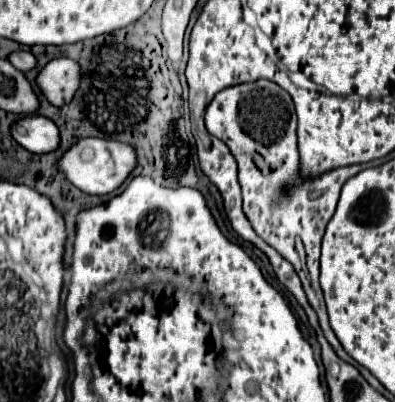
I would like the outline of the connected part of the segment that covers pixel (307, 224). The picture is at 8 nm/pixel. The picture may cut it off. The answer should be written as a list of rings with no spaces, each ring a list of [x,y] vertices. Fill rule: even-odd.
[[[257,80],[255,90],[235,90],[225,88],[221,90],[205,112],[205,126],[209,134],[223,140],[237,164],[239,164],[239,184],[243,190],[243,212],[253,224],[255,232],[273,246],[283,258],[287,258],[305,288],[305,294],[319,316],[319,324],[335,348],[335,352],[347,362],[345,350],[337,336],[333,334],[327,310],[323,302],[323,290],[319,286],[319,254],[321,254],[321,238],[325,234],[325,226],[337,208],[337,200],[341,194],[343,184],[361,172],[365,164],[343,166],[335,170],[327,170],[321,176],[307,176],[297,186],[289,190],[289,182],[299,178],[299,148],[297,148],[297,114],[291,96],[277,84],[269,80]],[[311,208],[319,208],[319,214],[311,214]],[[301,240],[303,246],[297,246]]]

